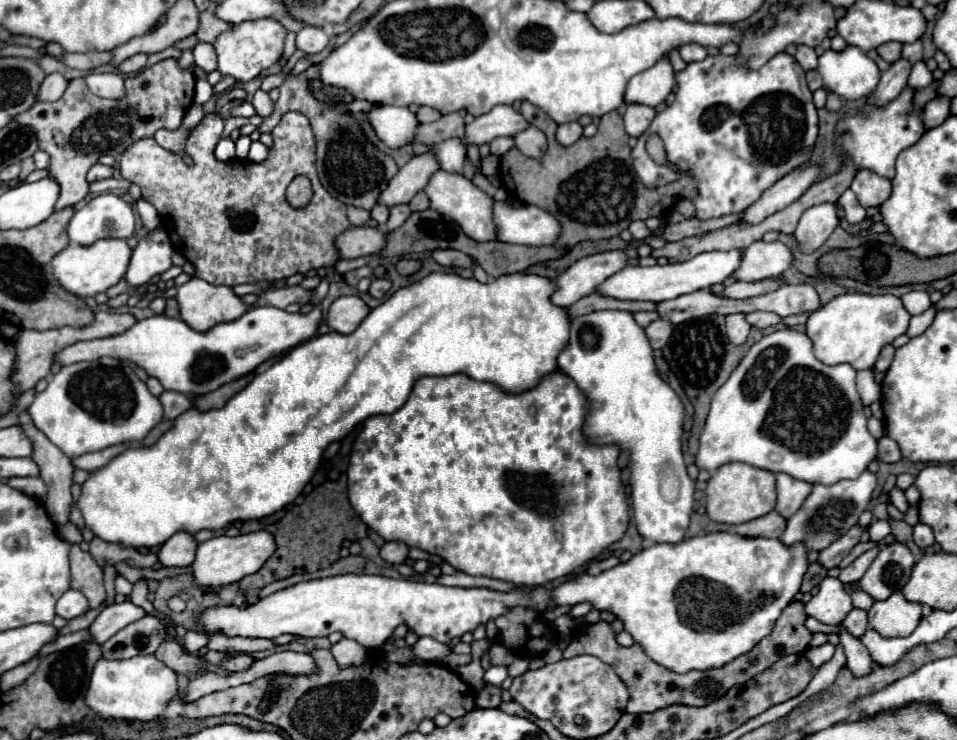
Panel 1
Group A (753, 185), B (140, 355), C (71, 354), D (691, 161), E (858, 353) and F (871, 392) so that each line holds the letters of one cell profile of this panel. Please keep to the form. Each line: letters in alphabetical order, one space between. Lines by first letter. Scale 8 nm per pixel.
A D
B C
E
F

